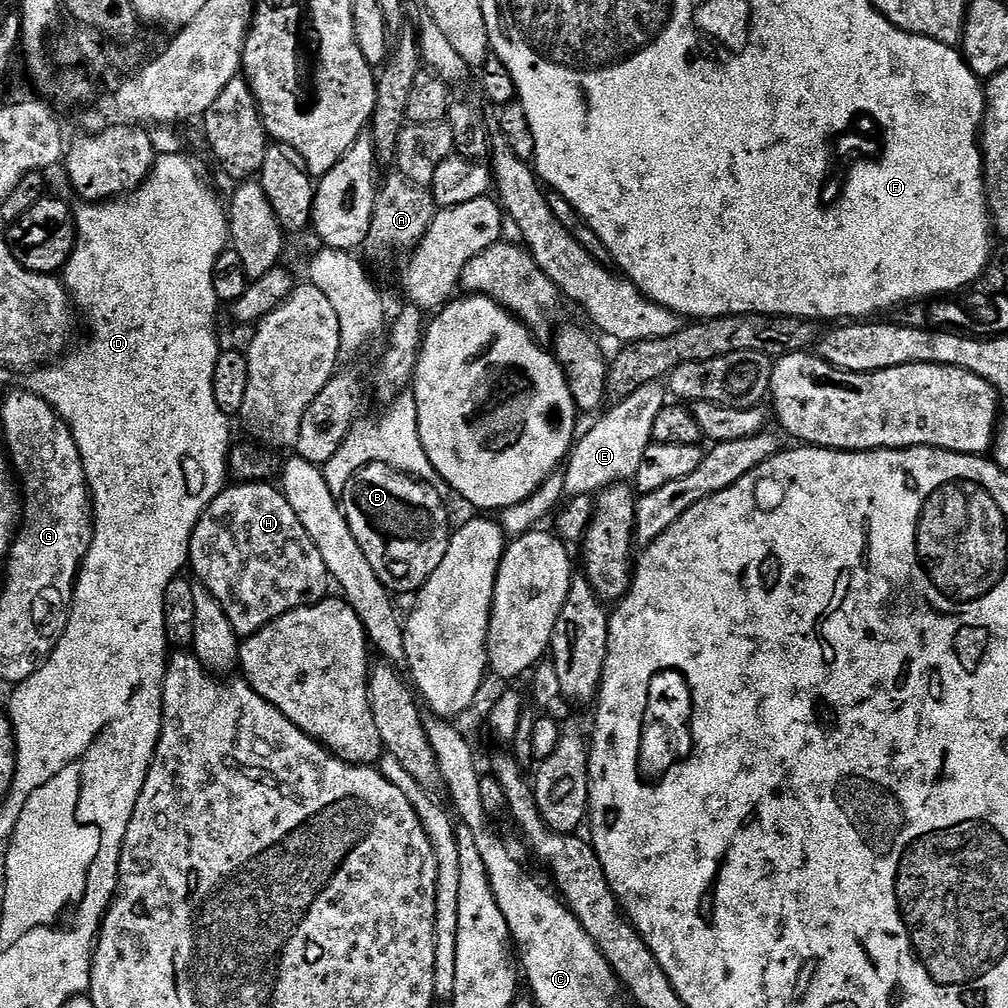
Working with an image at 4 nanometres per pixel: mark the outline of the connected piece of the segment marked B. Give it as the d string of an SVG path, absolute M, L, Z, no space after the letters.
M368 464L357 471L345 488L342 499L342 511L358 546L369 560L374 574L389 593L409 592L415 594L421 586L438 570L438 562L446 558L448 549L448 512L440 501L438 493L427 483L413 479L405 473L384 464Z

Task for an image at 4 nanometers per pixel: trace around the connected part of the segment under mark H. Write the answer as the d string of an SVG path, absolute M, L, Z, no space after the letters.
M236 482L233 488L232 485L225 487L200 516L188 544L190 568L196 571L195 579L208 587L212 595L209 597L222 606L226 618L230 618L230 626L240 638L254 635L259 628L265 628L290 610L317 604L329 595L330 577L318 546L310 534L306 534L302 522L298 522L298 514L284 501L281 489L271 488L270 484Z

